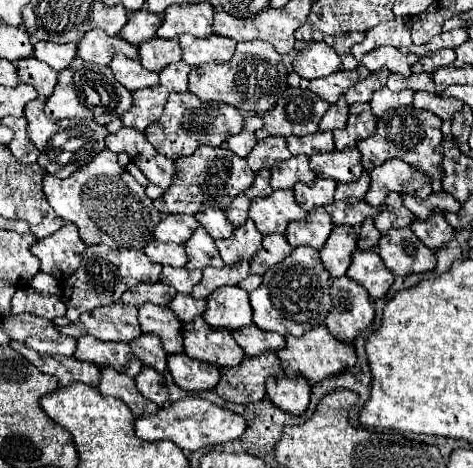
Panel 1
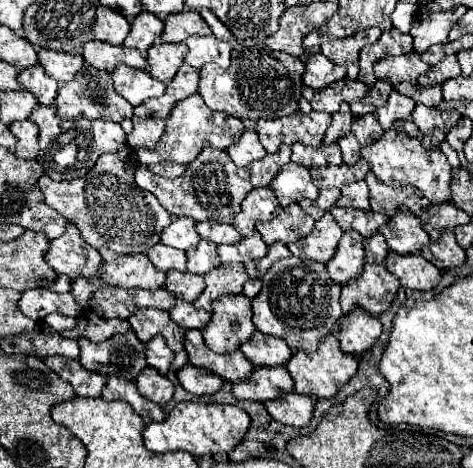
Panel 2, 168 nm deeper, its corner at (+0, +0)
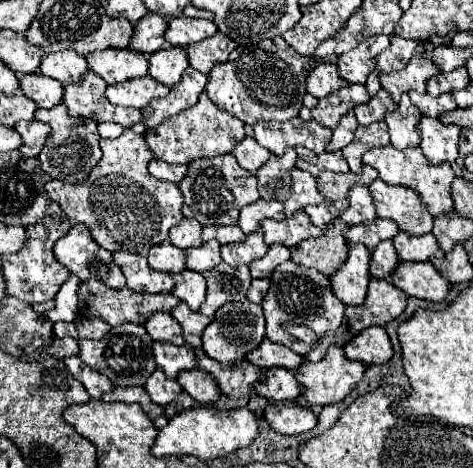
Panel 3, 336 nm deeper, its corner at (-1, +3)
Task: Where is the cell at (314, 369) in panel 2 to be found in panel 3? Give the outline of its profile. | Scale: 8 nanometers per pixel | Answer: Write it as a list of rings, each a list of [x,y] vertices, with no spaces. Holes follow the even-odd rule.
[[[333,345],[327,349],[325,357],[317,363],[305,359],[305,363],[301,363],[301,367],[295,369],[295,377],[299,381],[299,385],[303,387],[303,399],[311,405],[311,407],[323,407],[323,405],[331,405],[331,403],[339,403],[343,397],[349,395],[349,391],[355,387],[355,383],[363,377],[365,373],[365,365],[359,361],[349,361],[345,359],[345,353],[341,347]]]

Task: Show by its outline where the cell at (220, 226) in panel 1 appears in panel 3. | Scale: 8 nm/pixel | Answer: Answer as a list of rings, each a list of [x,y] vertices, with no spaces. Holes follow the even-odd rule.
[[[229,225],[229,227],[203,227],[203,241],[217,239],[219,243],[235,243],[243,241],[245,233],[239,229],[239,225]]]

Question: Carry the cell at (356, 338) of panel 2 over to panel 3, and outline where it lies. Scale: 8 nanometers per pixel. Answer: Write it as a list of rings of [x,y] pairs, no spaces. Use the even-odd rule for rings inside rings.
[[[367,327],[359,335],[355,335],[345,347],[345,357],[353,361],[371,363],[385,363],[393,357],[391,341],[383,327]]]

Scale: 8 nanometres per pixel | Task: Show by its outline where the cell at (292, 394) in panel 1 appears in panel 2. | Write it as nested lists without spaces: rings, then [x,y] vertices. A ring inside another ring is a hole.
[[[290,392],[290,394],[280,396],[278,400],[268,400],[264,406],[276,422],[302,428],[302,426],[308,426],[312,420],[314,400],[308,398],[306,394]]]

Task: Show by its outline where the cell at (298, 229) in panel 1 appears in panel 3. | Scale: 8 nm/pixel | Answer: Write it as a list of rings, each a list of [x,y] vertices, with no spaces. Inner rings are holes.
[[[335,219],[333,223],[329,223],[323,235],[305,239],[299,245],[295,245],[291,249],[291,259],[295,263],[313,267],[323,275],[331,277],[331,273],[335,273],[345,261],[345,251],[347,251],[347,241],[343,237],[345,229],[347,225],[341,219]]]

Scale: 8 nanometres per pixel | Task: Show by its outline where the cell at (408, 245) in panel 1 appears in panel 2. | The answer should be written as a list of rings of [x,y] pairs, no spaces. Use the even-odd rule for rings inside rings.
[[[388,254],[384,262],[386,270],[392,272],[404,288],[414,288],[414,290],[432,290],[438,286],[442,272],[432,266],[426,258],[420,254],[410,254],[410,256],[400,256],[400,254]]]

